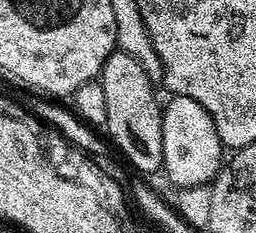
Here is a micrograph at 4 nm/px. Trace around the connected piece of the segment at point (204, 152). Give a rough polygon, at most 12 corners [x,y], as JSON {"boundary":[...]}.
{"boundary":[[173,95],[162,107],[162,170],[206,186],[224,165],[212,116]]}

